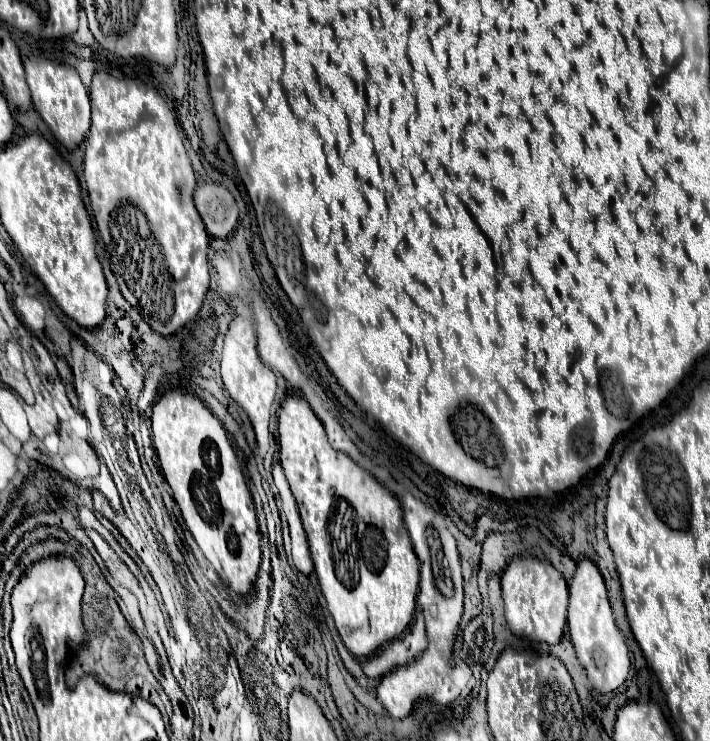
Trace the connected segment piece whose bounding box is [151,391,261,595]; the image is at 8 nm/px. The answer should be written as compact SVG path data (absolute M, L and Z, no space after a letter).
M169 391L153 407L151 435L161 473L173 491L187 529L215 571L227 577L229 587L239 595L247 595L261 563L261 533L255 505L227 431L201 399Z

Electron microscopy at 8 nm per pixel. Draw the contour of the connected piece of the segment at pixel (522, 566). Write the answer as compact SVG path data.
M515 557L501 575L501 589L505 601L505 619L517 637L555 645L565 633L567 619L567 583L563 575L549 563L537 557Z

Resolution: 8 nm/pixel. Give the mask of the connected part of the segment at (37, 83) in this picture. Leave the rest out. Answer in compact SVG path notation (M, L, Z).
M33 57L25 61L25 73L27 73L27 85L31 89L33 105L41 119L49 125L55 139L69 151L73 151L87 135L91 127L91 103L89 93L83 87L77 71L69 65L61 65L55 61L49 61L45 57Z

